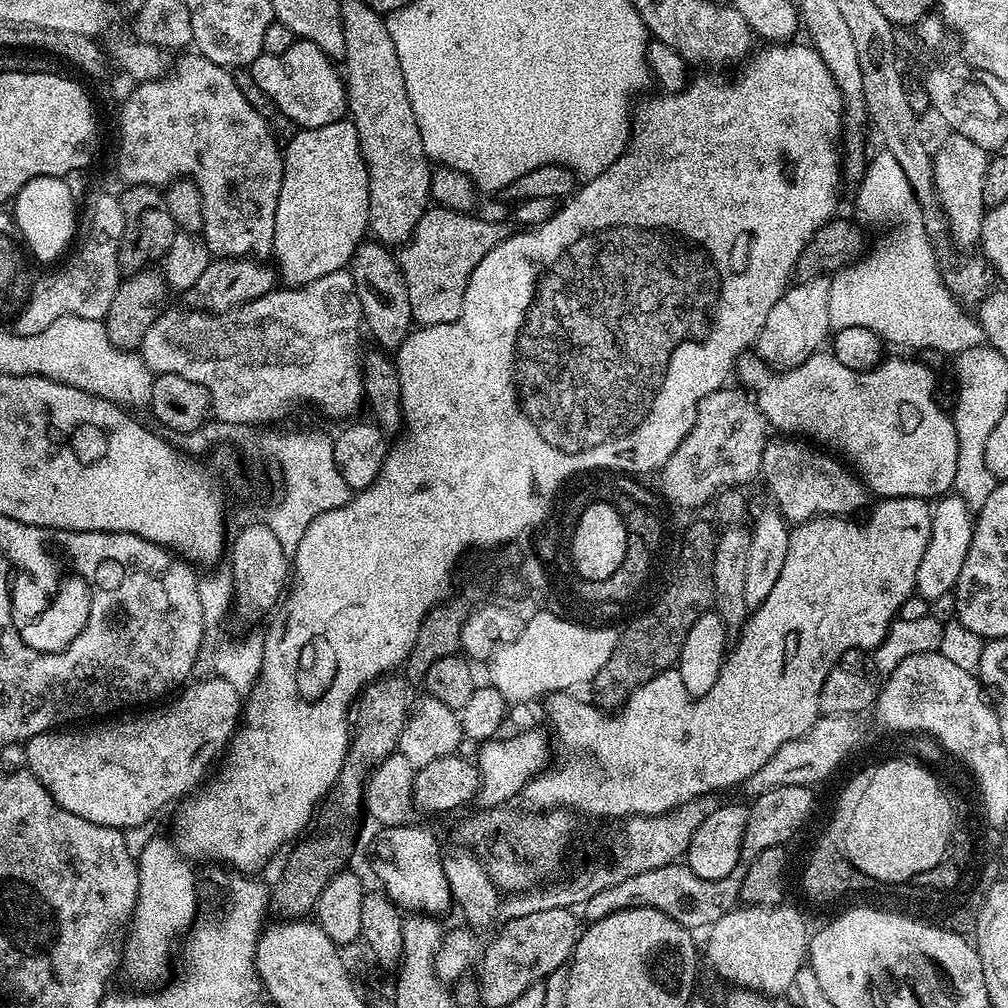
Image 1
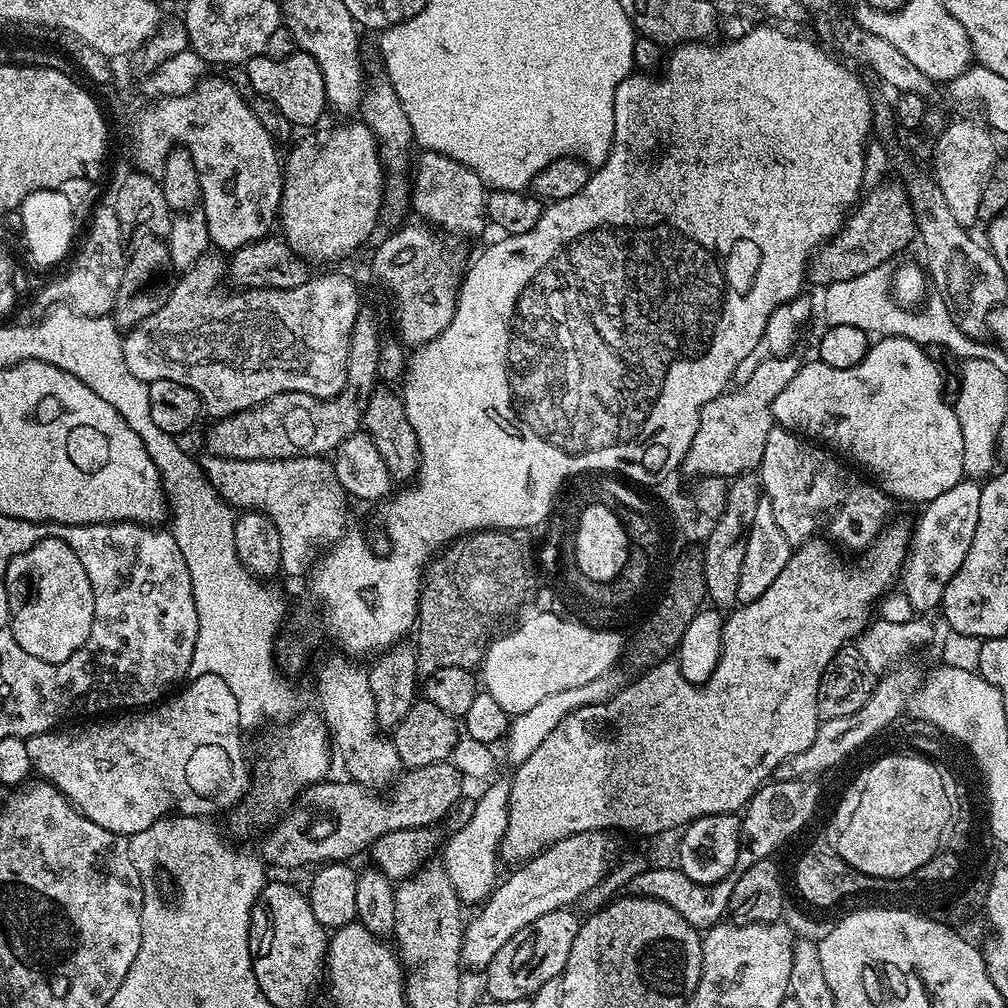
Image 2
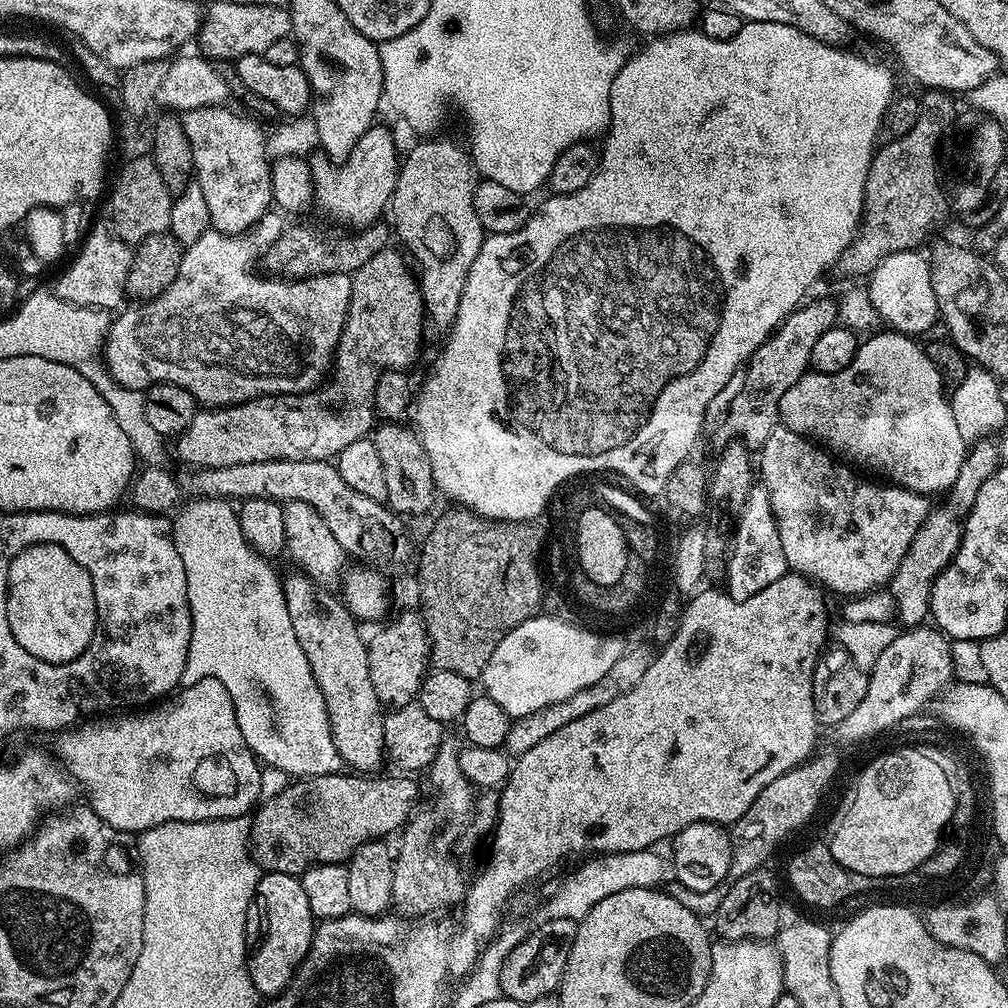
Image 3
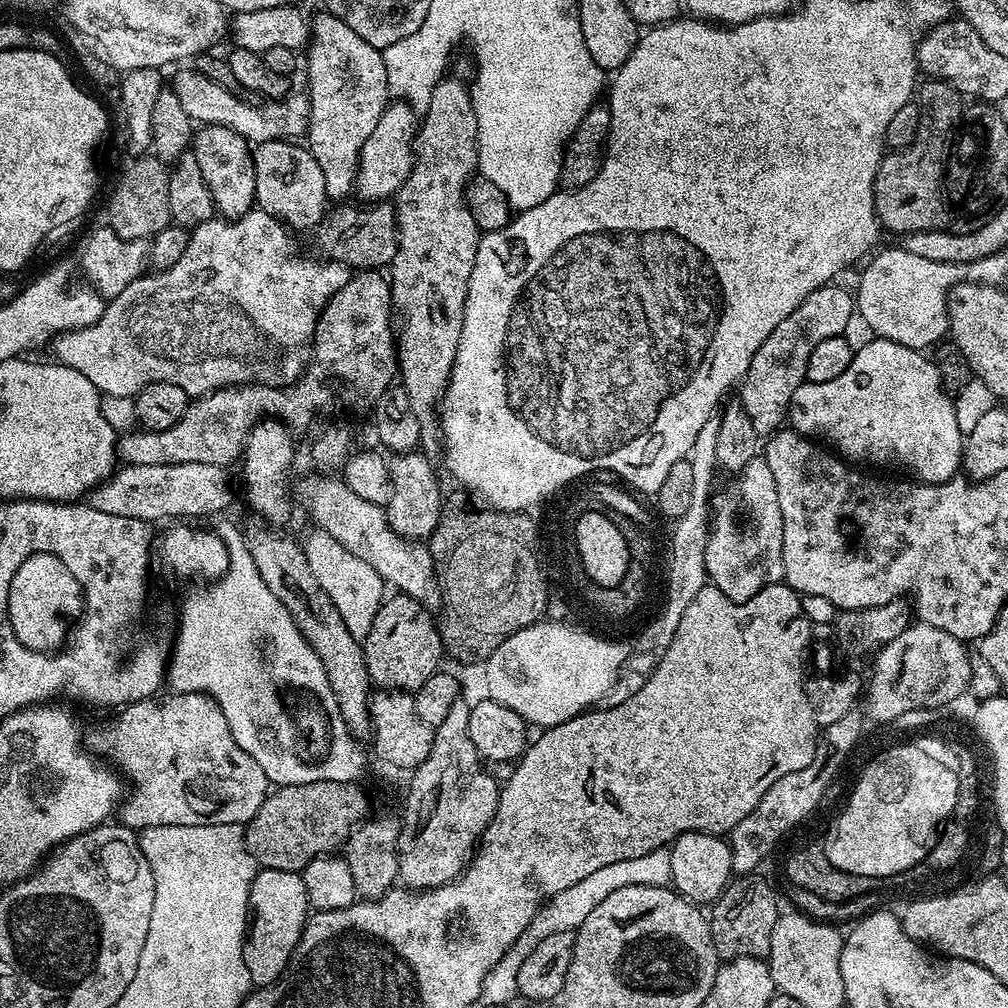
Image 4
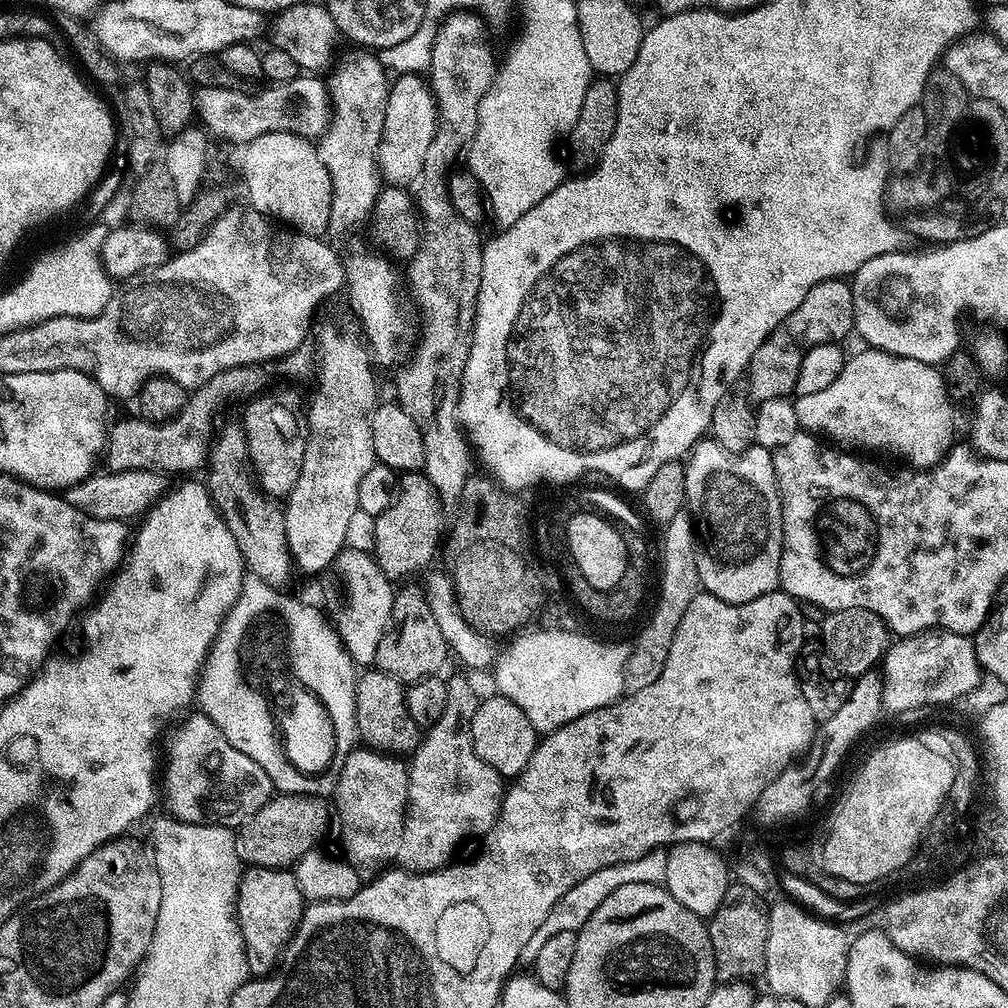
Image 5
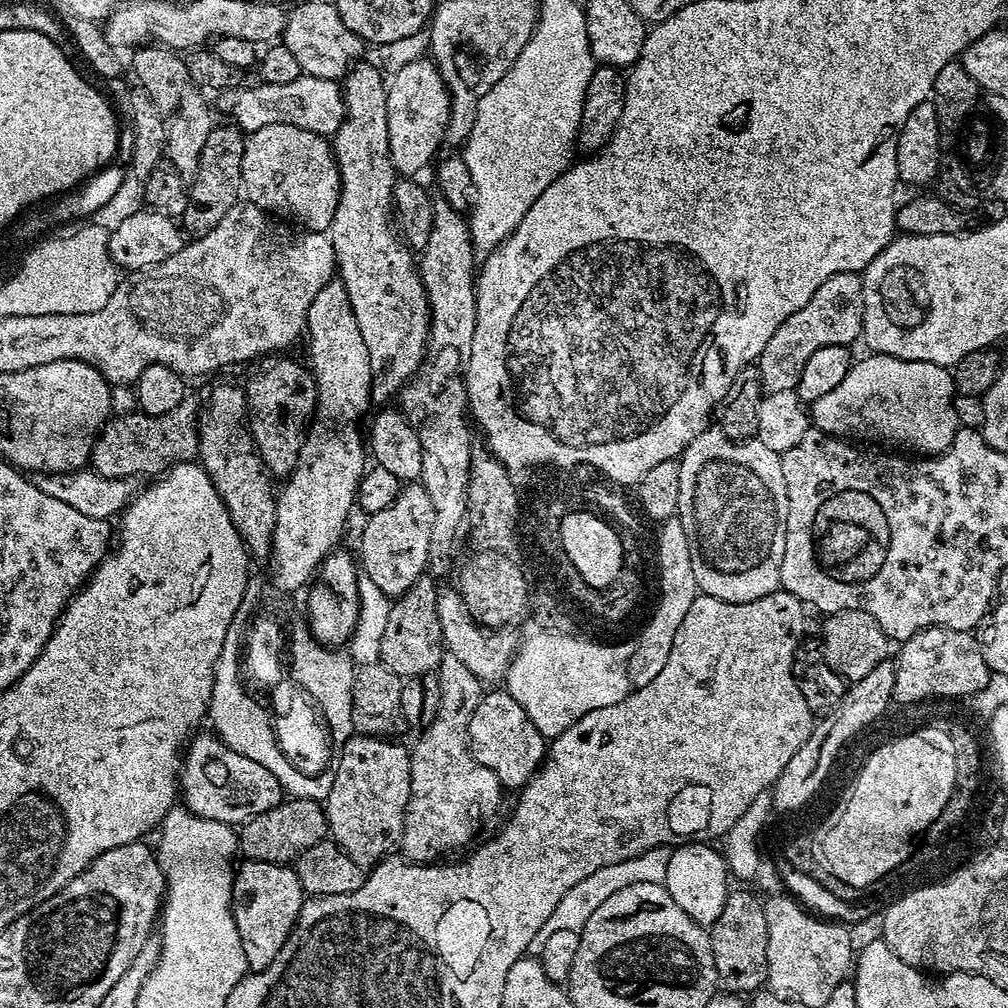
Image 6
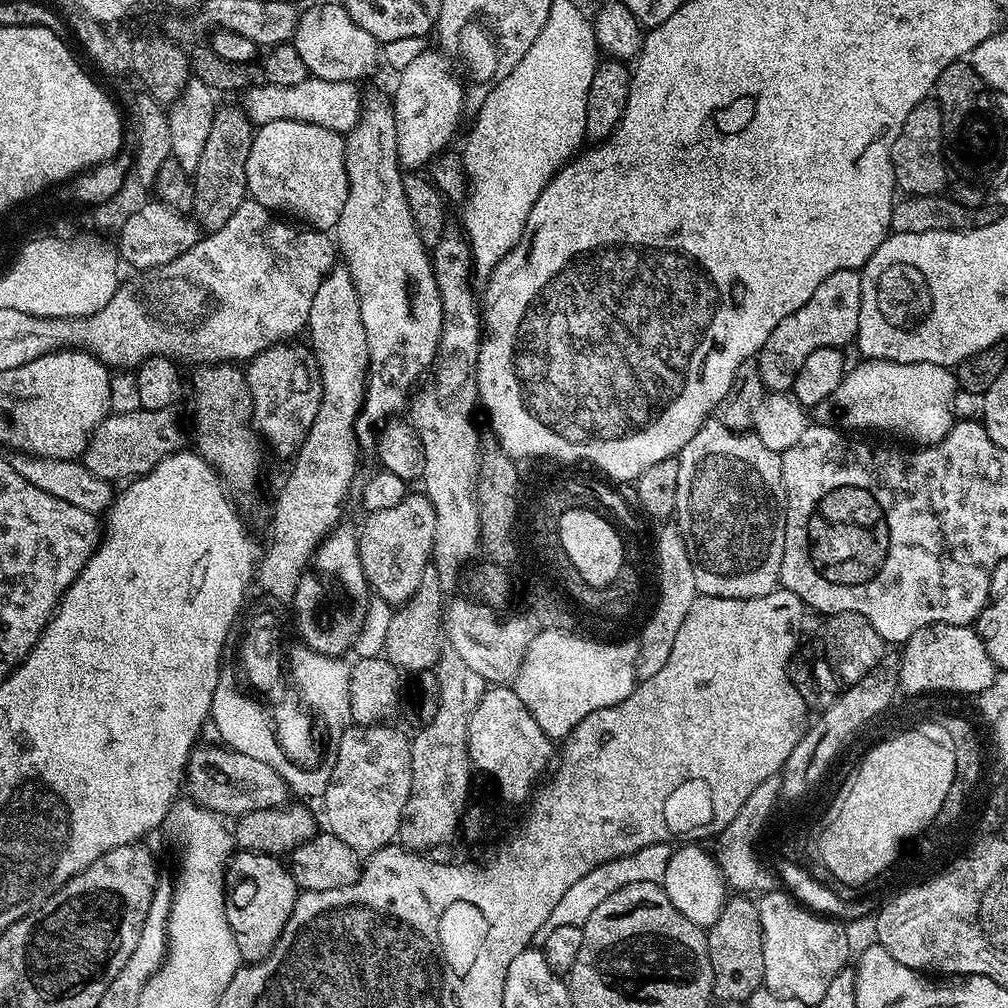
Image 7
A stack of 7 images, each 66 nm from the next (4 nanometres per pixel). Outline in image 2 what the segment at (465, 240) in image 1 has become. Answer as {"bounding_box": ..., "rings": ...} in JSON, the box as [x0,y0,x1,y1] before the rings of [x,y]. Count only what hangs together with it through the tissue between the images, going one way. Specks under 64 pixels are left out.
{"bounding_box":[372,222,466,346],"rings":[[[424,222],[415,223],[400,226],[405,228],[386,237],[372,256],[372,272],[377,282],[396,299],[399,339],[411,346],[430,342],[450,326],[456,313],[456,299],[460,297],[460,281],[466,271],[464,248],[455,235],[445,234]]]}

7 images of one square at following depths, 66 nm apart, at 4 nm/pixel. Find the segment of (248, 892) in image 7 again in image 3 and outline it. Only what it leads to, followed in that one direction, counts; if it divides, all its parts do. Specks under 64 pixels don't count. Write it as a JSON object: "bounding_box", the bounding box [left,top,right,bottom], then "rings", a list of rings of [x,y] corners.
{"bounding_box":[248,872,314,998],"rings":[[[264,872],[256,883],[255,903],[264,915],[260,945],[248,956],[250,982],[264,998],[275,998],[292,981],[292,973],[304,961],[312,945],[314,917],[299,876]]]}

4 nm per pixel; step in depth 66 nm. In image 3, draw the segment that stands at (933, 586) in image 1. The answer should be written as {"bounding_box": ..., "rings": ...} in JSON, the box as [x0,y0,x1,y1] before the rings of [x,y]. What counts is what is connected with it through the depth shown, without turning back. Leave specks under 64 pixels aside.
{"bounding_box":[894,438,1001,629],"rings":[[[985,438],[976,441],[971,445],[970,451],[965,455],[962,462],[962,470],[958,470],[958,478],[954,482],[954,486],[947,493],[945,502],[941,508],[936,508],[932,513],[923,517],[920,528],[914,534],[911,546],[908,552],[902,558],[902,562],[898,566],[894,577],[894,595],[896,597],[896,614],[895,619],[904,623],[905,629],[914,628],[923,625],[929,619],[932,611],[932,584],[938,578],[938,574],[946,567],[956,556],[956,551],[960,548],[960,543],[964,537],[964,521],[970,509],[974,506],[974,502],[978,498],[978,490],[982,490],[982,482],[986,482],[986,478],[990,478],[1001,467],[1000,452],[991,444],[992,440]]]}

